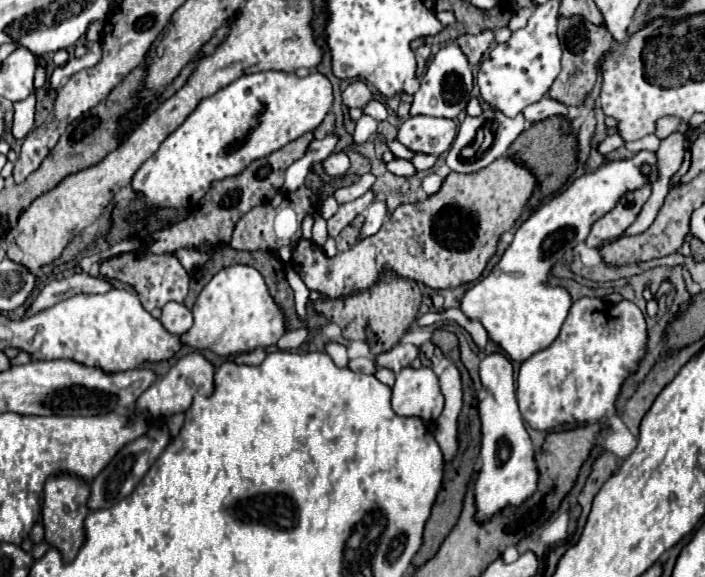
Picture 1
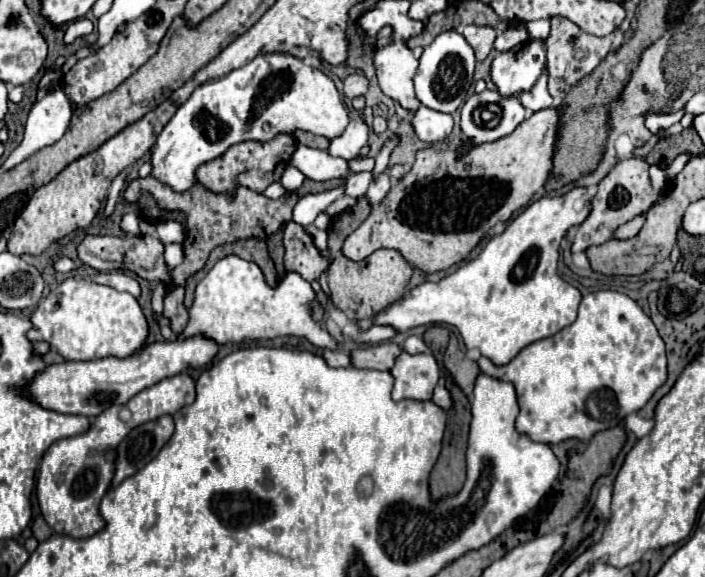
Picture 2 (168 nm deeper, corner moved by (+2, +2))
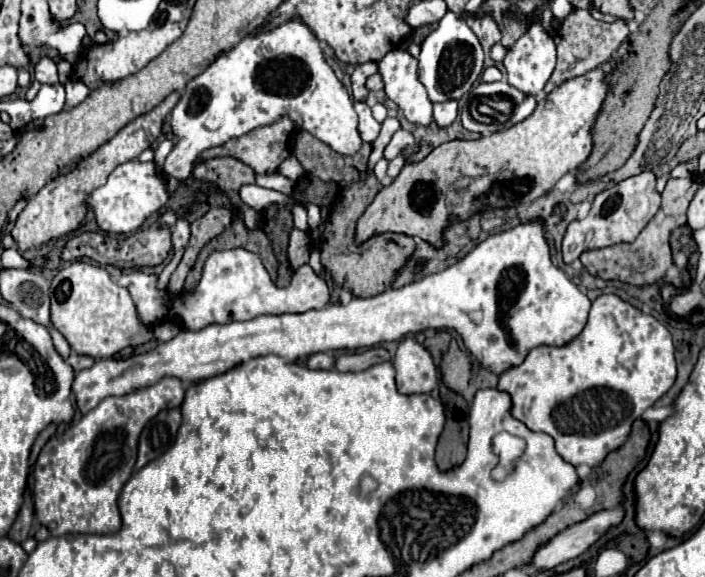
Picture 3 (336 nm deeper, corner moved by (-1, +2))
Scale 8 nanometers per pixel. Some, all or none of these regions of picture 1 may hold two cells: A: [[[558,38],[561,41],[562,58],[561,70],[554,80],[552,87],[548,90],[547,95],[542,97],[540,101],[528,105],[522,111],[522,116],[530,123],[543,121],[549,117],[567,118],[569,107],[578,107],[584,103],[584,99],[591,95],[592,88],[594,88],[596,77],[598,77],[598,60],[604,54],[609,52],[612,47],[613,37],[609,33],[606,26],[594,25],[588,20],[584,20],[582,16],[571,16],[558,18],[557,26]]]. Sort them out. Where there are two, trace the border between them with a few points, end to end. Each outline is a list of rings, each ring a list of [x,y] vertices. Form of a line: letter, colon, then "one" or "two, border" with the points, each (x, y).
A: two, border (547, 95), (559, 100), (568, 107)

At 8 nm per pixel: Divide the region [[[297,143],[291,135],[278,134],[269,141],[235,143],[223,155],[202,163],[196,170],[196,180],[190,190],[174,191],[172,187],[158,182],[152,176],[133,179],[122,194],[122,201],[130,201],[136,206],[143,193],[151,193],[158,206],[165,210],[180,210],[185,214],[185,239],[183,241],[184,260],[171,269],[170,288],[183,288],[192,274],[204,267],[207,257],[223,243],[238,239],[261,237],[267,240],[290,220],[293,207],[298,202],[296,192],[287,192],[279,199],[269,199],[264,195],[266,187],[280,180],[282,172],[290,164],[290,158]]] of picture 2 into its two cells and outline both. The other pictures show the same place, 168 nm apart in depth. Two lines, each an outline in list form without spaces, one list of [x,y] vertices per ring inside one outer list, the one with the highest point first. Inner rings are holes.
[[[278,134],[269,141],[250,141],[235,143],[229,147],[223,155],[212,159],[207,163],[202,163],[196,170],[196,180],[215,193],[228,193],[237,186],[249,187],[258,193],[264,192],[266,187],[274,181],[280,180],[282,172],[290,164],[290,158],[296,150],[297,143],[291,135]]]
[[[152,174],[145,178],[133,179],[125,188],[122,201],[126,199],[132,206],[136,206],[139,197],[147,192],[153,195],[160,208],[180,210],[185,214],[184,260],[171,269],[170,288],[183,288],[185,282],[190,281],[192,274],[204,267],[207,257],[218,245],[252,237],[267,240],[267,237],[289,222],[293,207],[299,199],[296,192],[287,192],[279,199],[269,199],[264,192],[258,193],[245,186],[237,186],[228,193],[215,193],[198,182],[194,183],[190,190],[179,192],[158,182]]]

